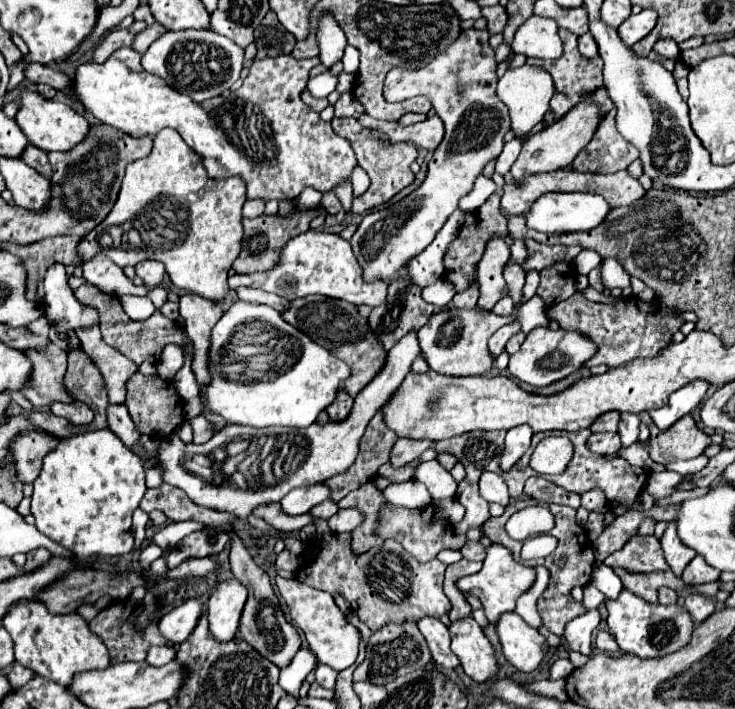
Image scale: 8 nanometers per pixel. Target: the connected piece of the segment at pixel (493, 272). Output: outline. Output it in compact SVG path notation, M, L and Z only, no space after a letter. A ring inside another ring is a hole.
M494 237L484 257L478 263L478 287L480 299L478 305L482 309L492 309L498 299L506 295L506 281L504 281L504 265L510 259L510 249L502 237Z

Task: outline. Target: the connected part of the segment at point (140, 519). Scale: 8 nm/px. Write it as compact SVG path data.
M136 509L134 511L134 521L132 521L132 531L134 531L135 546L137 550L141 549L142 542L144 541L144 529L148 523L148 513Z

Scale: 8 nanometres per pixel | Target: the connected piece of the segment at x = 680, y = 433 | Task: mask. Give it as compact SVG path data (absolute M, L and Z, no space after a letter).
M642 411L638 417L650 429L648 451L650 451L650 457L658 463L672 463L680 459L698 457L710 445L710 437L696 427L696 421L692 419L692 415L684 415L672 427L668 427L668 431L656 431L646 411Z

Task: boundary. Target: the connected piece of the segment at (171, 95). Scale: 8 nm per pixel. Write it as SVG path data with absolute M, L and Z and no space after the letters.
M128 47L118 49L104 63L86 61L78 65L72 89L78 103L98 121L132 137L154 137L164 127L176 129L202 157L210 177L240 175L246 181L248 197L262 197L264 201L294 199L304 187L330 191L340 179L348 179L356 165L350 143L338 137L332 125L322 121L300 97L306 91L310 69L318 63L318 57L294 59L292 55L254 59L248 77L235 93L228 99L212 99L212 117L208 103L194 103L188 95L168 87L164 79L144 71L140 53Z

